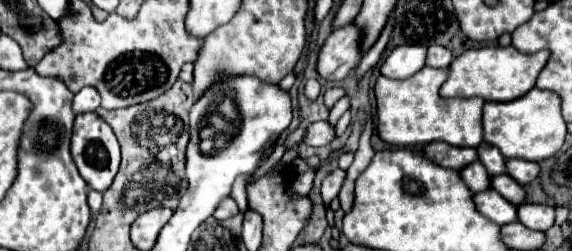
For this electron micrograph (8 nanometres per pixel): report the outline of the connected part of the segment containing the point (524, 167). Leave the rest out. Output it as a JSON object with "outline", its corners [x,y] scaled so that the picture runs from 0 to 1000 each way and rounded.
{"outline":[[[890,633],[886,641],[886,681],[897,713],[904,713],[911,737],[921,737],[928,721],[935,721],[946,689],[942,649],[935,641],[918,641],[918,633]]]}

